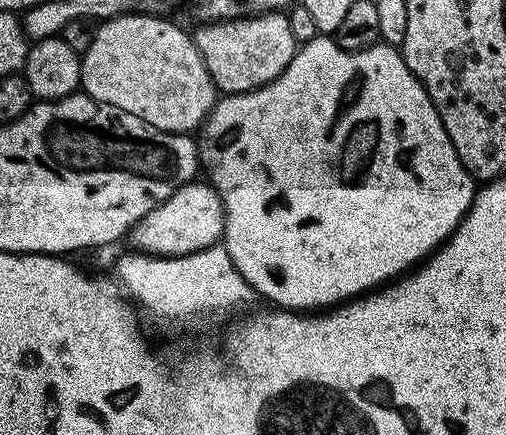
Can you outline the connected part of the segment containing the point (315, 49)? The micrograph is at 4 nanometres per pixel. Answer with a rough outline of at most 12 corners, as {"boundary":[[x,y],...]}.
{"boundary":[[395,46],[223,96],[201,168],[259,298],[413,270],[476,182]]}

